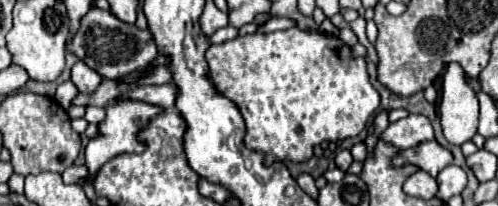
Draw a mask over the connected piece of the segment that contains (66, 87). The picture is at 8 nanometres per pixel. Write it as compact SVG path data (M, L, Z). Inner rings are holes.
M63 82L59 88L57 88L57 94L55 94L55 100L59 100L59 104L71 104L71 102L61 102L61 100L73 100L77 94L77 88L71 84L71 82Z

